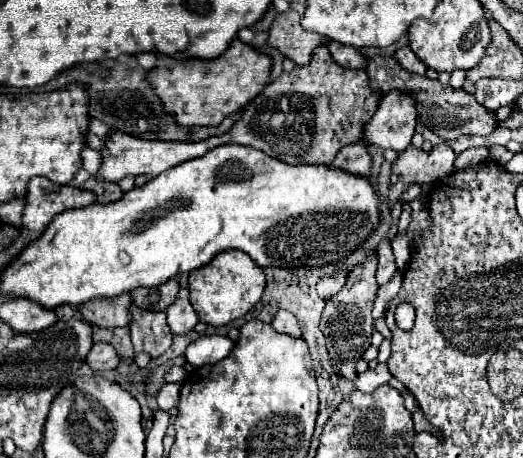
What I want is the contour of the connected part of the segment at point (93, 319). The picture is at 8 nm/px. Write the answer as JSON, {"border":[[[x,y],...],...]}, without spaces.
{"border":[[[121,295],[117,299],[95,299],[77,307],[81,317],[97,327],[127,327],[133,319],[129,315],[129,307],[133,299],[129,295]]]}

